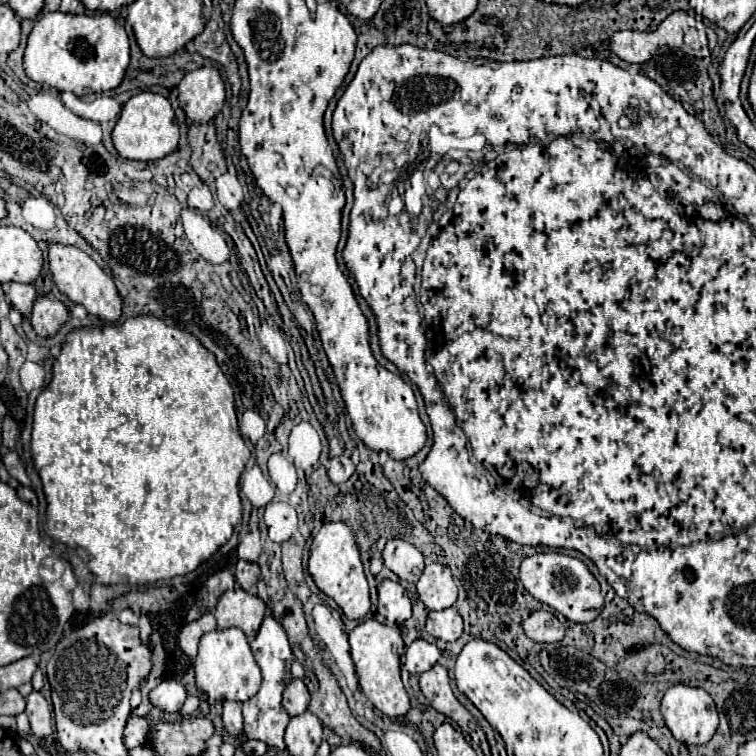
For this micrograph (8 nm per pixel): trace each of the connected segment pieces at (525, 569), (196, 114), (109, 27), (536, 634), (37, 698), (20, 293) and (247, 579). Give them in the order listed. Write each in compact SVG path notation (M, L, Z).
M561 552L533 554L521 562L519 576L521 576L525 590L533 598L551 606L553 610L557 610L571 622L581 622L581 624L591 622L603 610L603 596L599 590L599 582L579 558L573 558Z
M217 68L187 72L179 84L179 106L195 124L209 124L225 104L225 84Z
M49 12L39 18L29 34L25 48L25 74L59 92L73 92L85 96L93 92L107 92L121 84L129 66L129 40L125 28L109 14L63 14Z
M547 610L533 612L523 622L523 630L533 642L559 642L565 636L563 622L553 612Z
M31 692L27 696L27 708L25 714L29 716L31 730L39 738L47 738L53 734L53 716L51 716L51 706L39 692Z
M11 282L9 284L9 292L7 298L11 302L11 306L21 312L25 318L31 314L31 308L37 300L37 292L31 284L19 284L19 282Z
M239 560L237 562L237 568L235 568L235 582L245 590L249 592L257 580L261 576L261 570L257 564L251 564L251 562L245 562L245 560Z

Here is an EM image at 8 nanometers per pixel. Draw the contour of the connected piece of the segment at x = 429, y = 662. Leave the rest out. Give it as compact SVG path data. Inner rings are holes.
M417 638L407 648L407 670L411 674L423 674L431 670L433 664L437 664L439 656L441 656L441 650L435 644Z

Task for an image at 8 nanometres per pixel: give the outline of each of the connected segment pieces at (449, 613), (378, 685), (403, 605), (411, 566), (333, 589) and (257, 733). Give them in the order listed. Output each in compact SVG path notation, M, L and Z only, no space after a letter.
M455 608L449 610L439 610L439 612L429 612L425 630L439 640L445 642L455 642L463 634L463 620Z
M373 618L363 620L349 632L349 644L351 644L351 658L355 664L355 674L359 680L359 688L365 694L365 698L381 710L385 716L403 716L411 708L409 696L403 688L401 676L399 676L399 646L403 644L401 634L397 628L389 628Z
M381 580L377 592L379 592L377 612L383 614L389 624L401 624L407 618L411 618L411 600L399 582Z
M399 538L389 540L385 544L383 560L391 572L395 572L401 580L407 580L407 582L417 582L425 566L423 554L413 544Z
M329 522L325 524L319 534L313 538L311 556L309 556L309 574L315 580L317 588L325 592L329 598L337 602L347 618L361 620L371 608L369 600L369 586L363 574L363 564L359 558L359 548L355 544L353 532L343 522Z
M271 614L265 616L265 620L263 620L263 624L259 628L259 634L251 642L251 650L253 650L257 666L261 668L263 682L261 682L259 692L251 700L247 700L243 704L245 736L249 740L261 740L267 746L275 746L279 750L285 750L283 734L285 734L285 728L289 724L289 714L285 712L285 708L281 704L281 696L283 696L285 686L293 680L291 678L291 660L293 660L293 654L291 654L291 646L289 646L285 630L281 628L281 624Z

